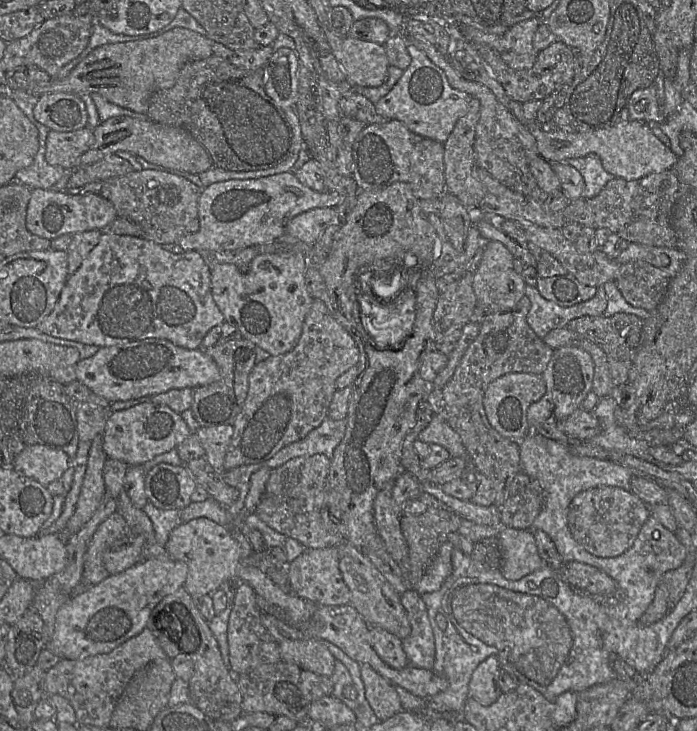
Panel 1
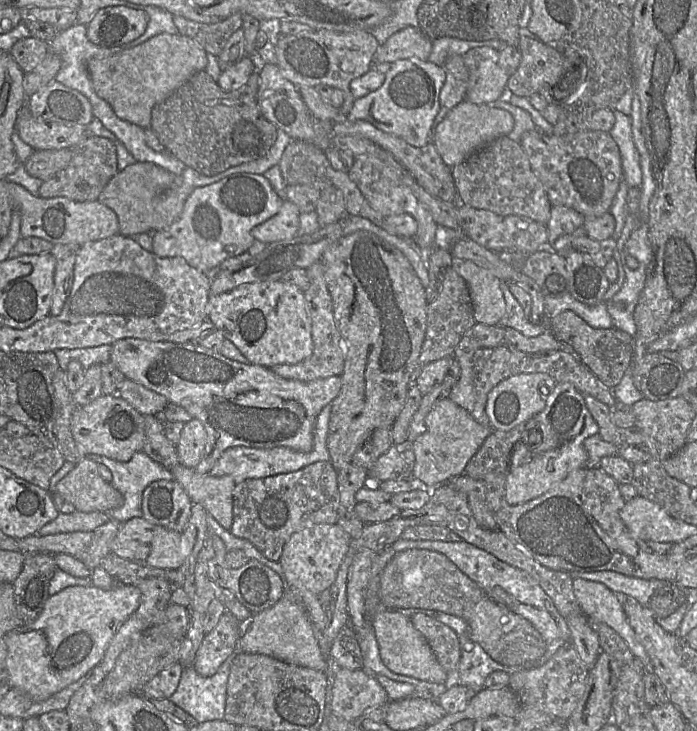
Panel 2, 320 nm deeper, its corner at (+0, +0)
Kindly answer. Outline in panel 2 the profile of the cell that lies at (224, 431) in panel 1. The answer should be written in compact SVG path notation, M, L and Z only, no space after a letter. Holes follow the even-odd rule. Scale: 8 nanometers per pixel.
M192 418L185 423L176 445L179 463L195 468L204 454L206 441L207 433L200 420Z

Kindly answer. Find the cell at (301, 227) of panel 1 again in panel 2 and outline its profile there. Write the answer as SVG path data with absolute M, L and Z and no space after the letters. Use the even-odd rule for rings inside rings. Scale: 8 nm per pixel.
M283 199L276 215L252 229L255 240L265 244L295 238L300 226L300 210L292 202Z

